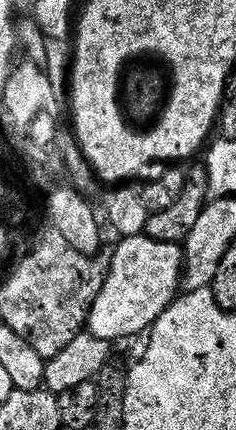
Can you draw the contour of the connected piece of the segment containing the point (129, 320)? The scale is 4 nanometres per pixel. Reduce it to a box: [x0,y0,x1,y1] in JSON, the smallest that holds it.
[88,236,187,343]

